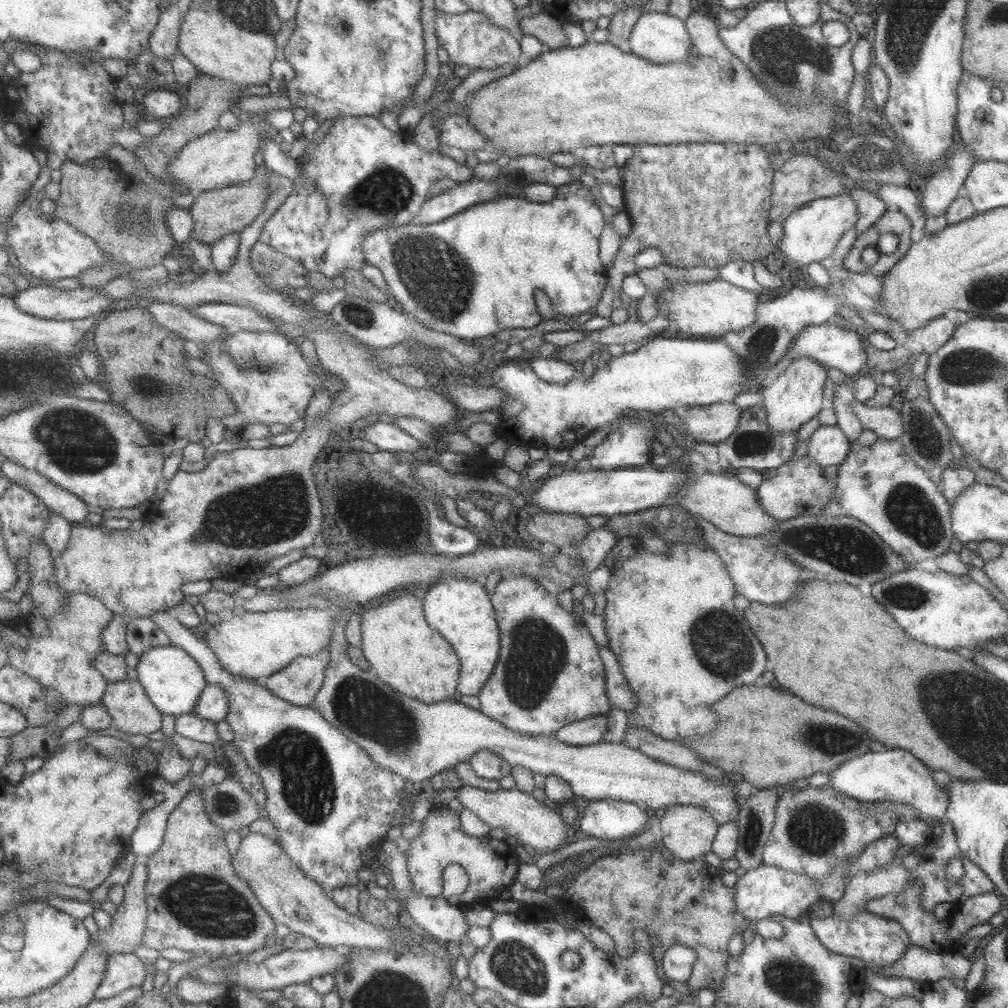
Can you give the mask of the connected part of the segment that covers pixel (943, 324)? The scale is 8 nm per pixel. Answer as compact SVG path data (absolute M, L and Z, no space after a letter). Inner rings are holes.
M939 316L933 320L929 320L922 328L917 328L911 332L907 332L911 336L911 340L917 340L921 344L921 348L927 352L937 351L943 346L955 331L955 324Z

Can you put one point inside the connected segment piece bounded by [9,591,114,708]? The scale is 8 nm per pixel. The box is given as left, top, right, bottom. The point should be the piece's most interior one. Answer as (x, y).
(63, 660)

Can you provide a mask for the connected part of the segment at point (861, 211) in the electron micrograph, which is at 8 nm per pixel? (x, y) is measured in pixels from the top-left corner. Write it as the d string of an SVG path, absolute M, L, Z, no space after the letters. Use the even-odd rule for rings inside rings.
M855 184L846 193L855 202L858 218L855 222L856 235L862 234L871 227L887 210L887 204L883 203L876 194L863 190L861 184Z

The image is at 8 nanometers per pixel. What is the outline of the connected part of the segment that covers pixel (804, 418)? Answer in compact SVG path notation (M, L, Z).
M809 357L793 359L791 363L771 382L761 388L762 403L765 407L766 423L771 431L796 431L821 410L823 382L827 380L827 367Z

